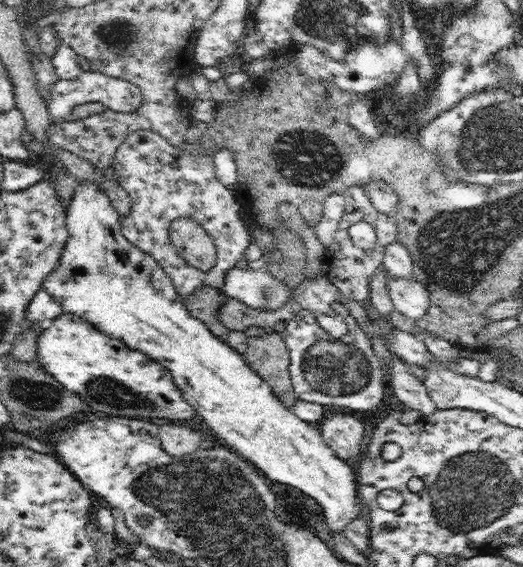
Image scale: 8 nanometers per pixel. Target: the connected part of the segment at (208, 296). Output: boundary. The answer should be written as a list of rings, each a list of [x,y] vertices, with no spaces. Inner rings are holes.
[[[204,286],[194,290],[190,296],[184,296],[183,302],[190,316],[199,319],[210,332],[225,340],[231,330],[221,322],[219,315],[220,308],[224,306],[224,302],[228,302],[228,298],[221,289]]]

